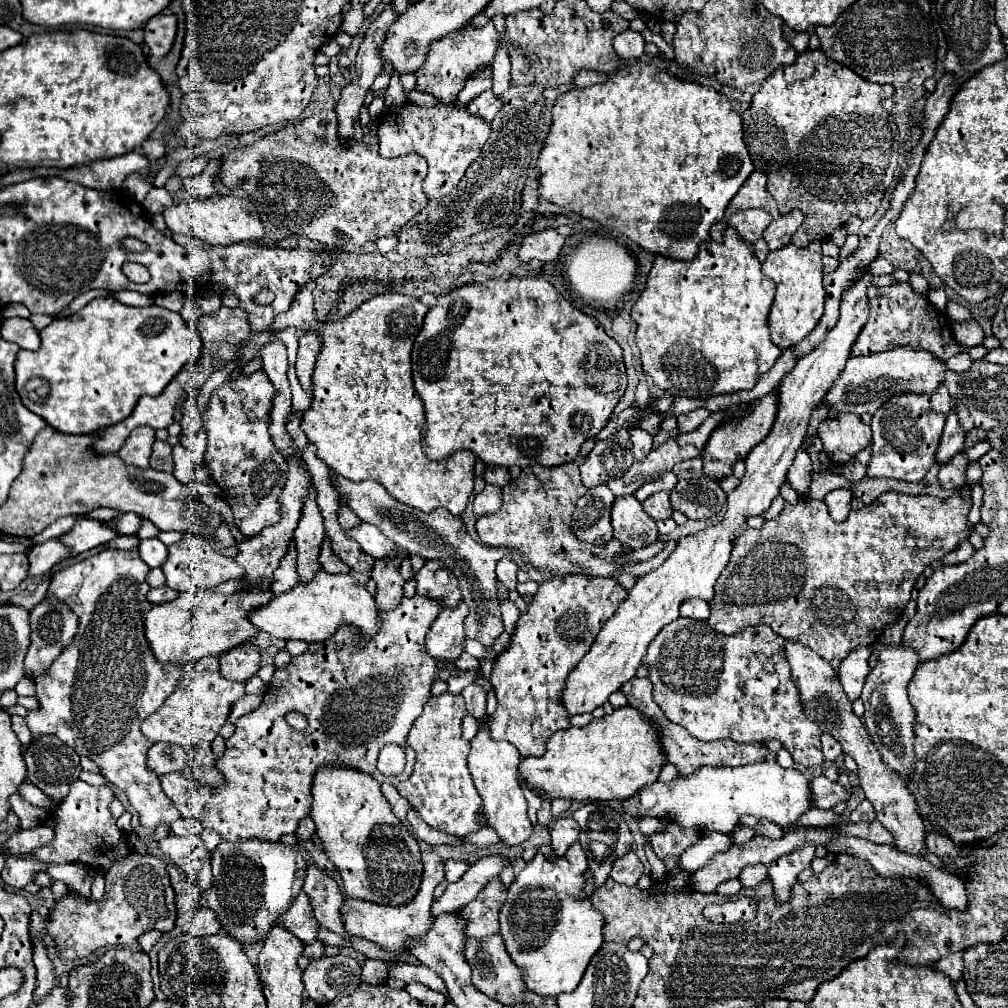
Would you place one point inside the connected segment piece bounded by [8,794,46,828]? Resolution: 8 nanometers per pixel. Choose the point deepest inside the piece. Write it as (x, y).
(29, 816)

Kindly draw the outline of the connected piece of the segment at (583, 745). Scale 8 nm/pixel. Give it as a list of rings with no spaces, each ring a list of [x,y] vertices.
[[[624,706],[614,710],[610,716],[594,718],[584,728],[566,728],[558,730],[550,736],[546,754],[542,756],[528,756],[522,758],[518,768],[520,782],[530,788],[532,792],[538,792],[544,796],[546,802],[566,798],[566,800],[610,800],[610,798],[628,798],[638,792],[644,784],[652,784],[658,780],[658,772],[664,766],[664,754],[658,742],[658,736],[654,736],[656,730],[652,730],[652,724],[644,720],[632,706]]]

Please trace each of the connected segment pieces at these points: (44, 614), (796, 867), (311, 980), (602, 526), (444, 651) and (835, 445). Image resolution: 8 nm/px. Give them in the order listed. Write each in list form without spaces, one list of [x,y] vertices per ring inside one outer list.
[[[50,598],[50,600],[42,600],[30,612],[30,628],[32,628],[32,634],[30,634],[32,644],[30,644],[26,660],[24,660],[24,672],[28,678],[38,678],[48,670],[48,666],[52,666],[56,656],[60,656],[60,652],[68,644],[72,644],[72,638],[74,638],[76,628],[78,628],[78,618],[76,618],[76,614],[72,614],[68,610],[68,606],[60,604],[60,600]]]
[[[804,844],[804,848],[798,848],[796,852],[790,852],[788,856],[778,858],[768,866],[768,878],[774,886],[774,898],[776,902],[788,902],[792,896],[792,886],[798,882],[798,874],[804,868],[810,868],[814,860],[814,844]]]
[[[346,954],[324,956],[310,962],[302,980],[308,996],[316,1004],[328,1004],[360,984],[360,964]]]
[[[600,484],[590,488],[576,504],[574,512],[574,528],[580,540],[588,540],[592,544],[606,544],[612,538],[612,504],[616,496],[608,492],[608,486]]]
[[[462,602],[460,608],[444,608],[434,624],[430,626],[430,632],[426,634],[426,652],[434,658],[442,660],[456,660],[464,650],[464,618],[468,614],[466,604]]]
[[[838,414],[834,420],[826,420],[818,426],[818,436],[830,462],[834,466],[844,466],[858,450],[870,444],[872,430],[862,424],[858,414]]]

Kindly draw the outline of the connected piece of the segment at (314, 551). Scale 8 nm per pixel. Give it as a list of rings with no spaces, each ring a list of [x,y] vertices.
[[[308,488],[308,496],[304,498],[302,516],[294,530],[296,552],[298,552],[298,576],[300,580],[312,580],[318,566],[320,546],[324,542],[324,518],[320,506],[316,502],[316,488]]]

